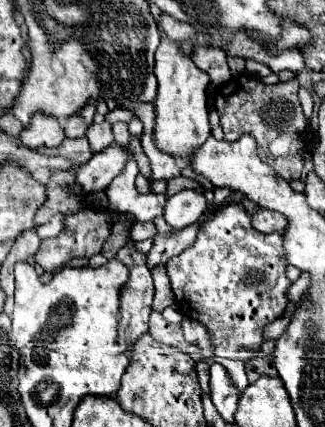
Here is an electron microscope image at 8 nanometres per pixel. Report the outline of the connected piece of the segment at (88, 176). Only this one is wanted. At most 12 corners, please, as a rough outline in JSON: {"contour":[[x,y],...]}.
{"contour":[[116,143],[76,169],[84,193],[108,189],[130,151]]}

